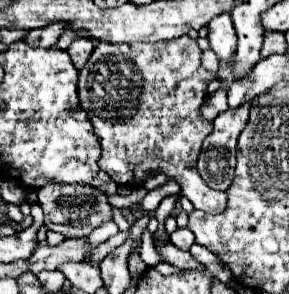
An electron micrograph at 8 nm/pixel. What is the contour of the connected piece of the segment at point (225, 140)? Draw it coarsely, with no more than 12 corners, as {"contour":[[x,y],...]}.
{"contour":[[249,102],[221,112],[199,154],[201,178],[227,190]]}

